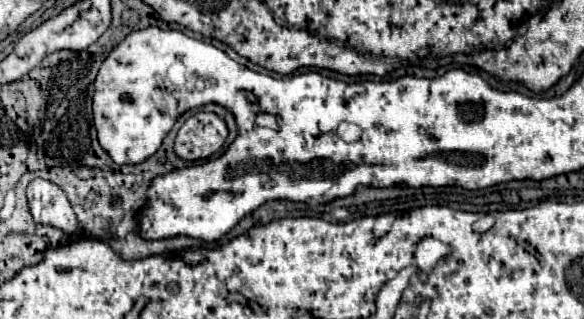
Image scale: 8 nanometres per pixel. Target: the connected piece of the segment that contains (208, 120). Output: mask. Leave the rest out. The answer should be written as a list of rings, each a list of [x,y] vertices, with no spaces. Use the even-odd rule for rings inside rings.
[[[197,113],[189,117],[175,139],[175,153],[185,161],[207,159],[227,139],[227,125],[215,113]]]

